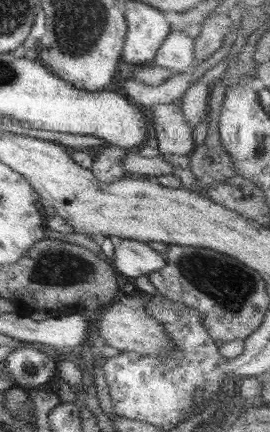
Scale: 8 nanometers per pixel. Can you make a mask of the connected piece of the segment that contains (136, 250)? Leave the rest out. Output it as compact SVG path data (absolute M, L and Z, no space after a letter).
M113 238L114 244L113 266L120 275L136 278L149 275L162 269L167 262L160 253L147 246L145 242Z

